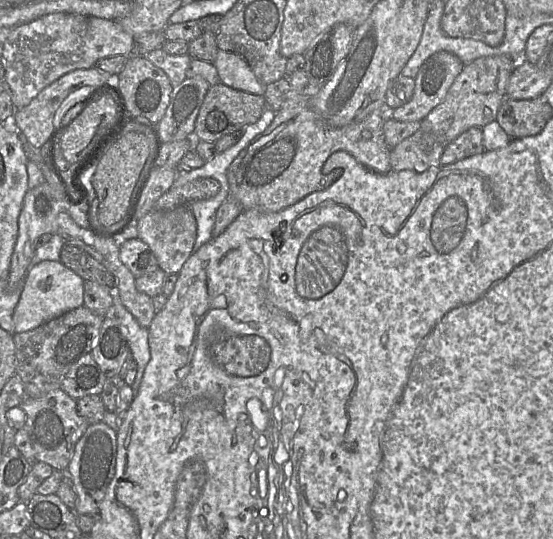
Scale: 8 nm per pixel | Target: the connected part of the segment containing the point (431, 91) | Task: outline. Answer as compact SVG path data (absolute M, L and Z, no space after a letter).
M439 51L431 55L415 77L411 100L394 110L388 117L400 122L422 121L446 97L451 85L464 68L454 54Z

